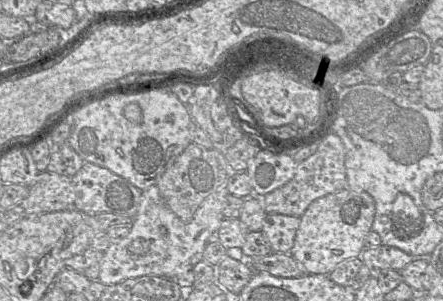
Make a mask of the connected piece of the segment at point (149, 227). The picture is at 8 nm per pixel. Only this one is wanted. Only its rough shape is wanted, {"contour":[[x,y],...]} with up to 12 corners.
{"contour":[[156,184],[129,234],[103,252],[98,280],[174,278],[225,218],[220,187],[189,222]]}

